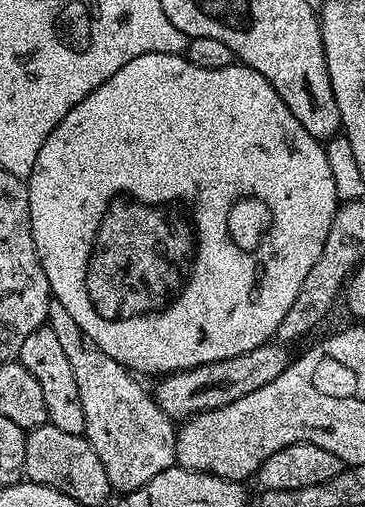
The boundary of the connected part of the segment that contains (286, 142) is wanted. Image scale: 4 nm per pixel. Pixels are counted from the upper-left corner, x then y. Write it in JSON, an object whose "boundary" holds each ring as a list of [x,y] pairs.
{"boundary":[[[145,53],[141,57],[133,57],[133,61],[129,61],[129,65],[121,65],[121,69],[117,69],[117,73],[113,73],[113,77],[109,77],[109,81],[97,85],[97,89],[93,89],[93,93],[89,93],[89,97],[85,97],[85,101],[81,101],[73,109],[69,109],[69,113],[65,113],[65,117],[56,125],[53,133],[49,133],[45,145],[41,145],[41,153],[37,153],[37,161],[33,165],[31,174],[25,179],[29,193],[33,241],[37,245],[39,260],[45,269],[45,277],[51,286],[53,299],[60,302],[69,311],[87,339],[95,347],[111,357],[113,361],[119,362],[130,372],[138,373],[140,376],[142,376],[141,374],[151,374],[155,375],[154,377],[162,377],[177,371],[188,371],[191,367],[200,367],[213,361],[237,357],[241,353],[249,353],[253,349],[257,349],[262,343],[268,342],[274,336],[271,334],[276,334],[279,331],[282,319],[289,313],[290,307],[297,300],[298,293],[301,292],[301,287],[305,283],[305,277],[309,275],[309,271],[313,269],[314,263],[321,257],[322,250],[325,249],[326,238],[330,233],[331,219],[334,218],[335,209],[341,202],[339,187],[335,184],[335,171],[331,168],[331,163],[327,160],[323,147],[324,144],[313,138],[305,129],[305,125],[301,125],[301,121],[297,121],[297,117],[293,117],[293,113],[287,108],[285,101],[281,101],[275,86],[259,71],[255,71],[249,66],[232,65],[225,69],[201,69],[190,63],[183,55]]]}

